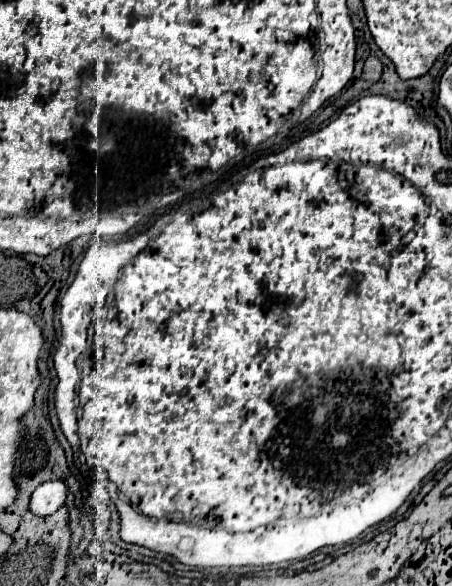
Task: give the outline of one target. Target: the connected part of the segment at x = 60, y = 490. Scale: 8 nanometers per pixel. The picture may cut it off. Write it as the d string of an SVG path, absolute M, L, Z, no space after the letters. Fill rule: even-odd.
M53 480L47 484L41 484L39 488L35 488L35 492L31 494L31 512L37 516L49 516L53 512L57 512L65 500L67 500L67 484L61 480Z

